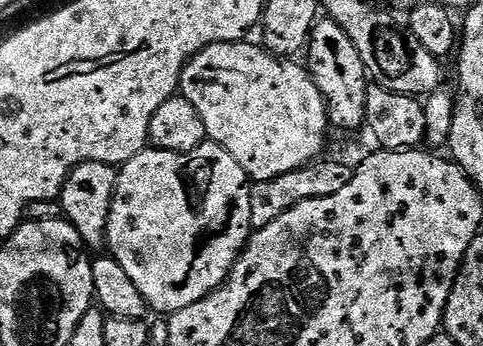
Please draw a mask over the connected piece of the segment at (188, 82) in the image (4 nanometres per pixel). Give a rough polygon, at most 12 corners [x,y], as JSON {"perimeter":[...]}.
{"perimeter":[[244,41],[187,62],[182,98],[248,180],[324,154],[306,66]]}

